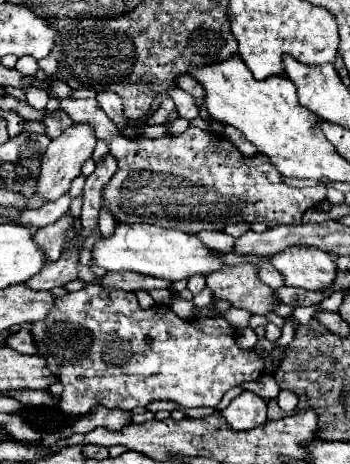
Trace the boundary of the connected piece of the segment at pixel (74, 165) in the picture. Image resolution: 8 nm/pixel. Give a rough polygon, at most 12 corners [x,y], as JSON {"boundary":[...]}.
{"boundary":[[90,124],[54,138],[40,162],[36,192],[56,202],[96,146]]}

